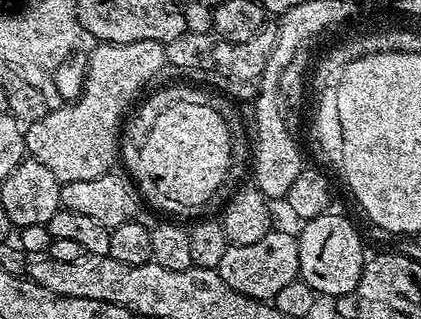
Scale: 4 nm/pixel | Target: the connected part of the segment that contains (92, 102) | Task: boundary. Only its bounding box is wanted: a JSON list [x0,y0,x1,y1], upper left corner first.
[24,42,166,184]

